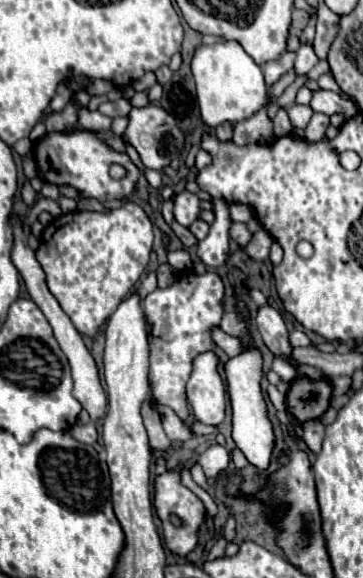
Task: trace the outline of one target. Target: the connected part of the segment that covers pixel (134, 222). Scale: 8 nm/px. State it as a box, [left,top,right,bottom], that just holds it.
[36,200,152,336]

